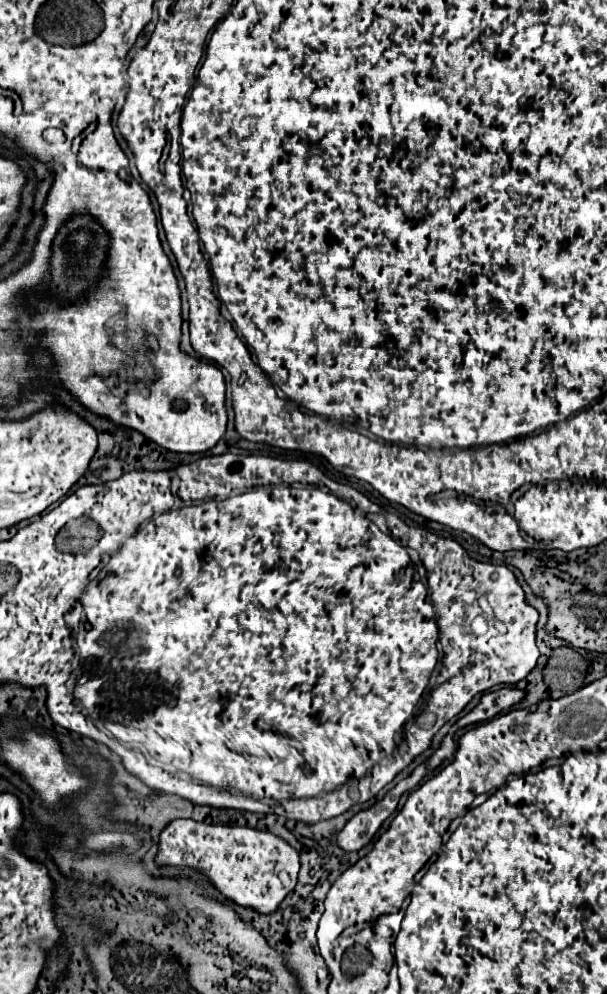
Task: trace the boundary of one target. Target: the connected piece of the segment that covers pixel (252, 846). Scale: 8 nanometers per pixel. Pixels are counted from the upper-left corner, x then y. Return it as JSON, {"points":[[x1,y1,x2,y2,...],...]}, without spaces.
{"points":[[174,820,160,834,160,852,156,862,188,864,192,868,200,868,214,882,214,886,236,904,254,908,260,914,272,914,296,886,296,876,300,870,300,850,292,848,284,838,264,830,242,826,212,826,196,820]]}

